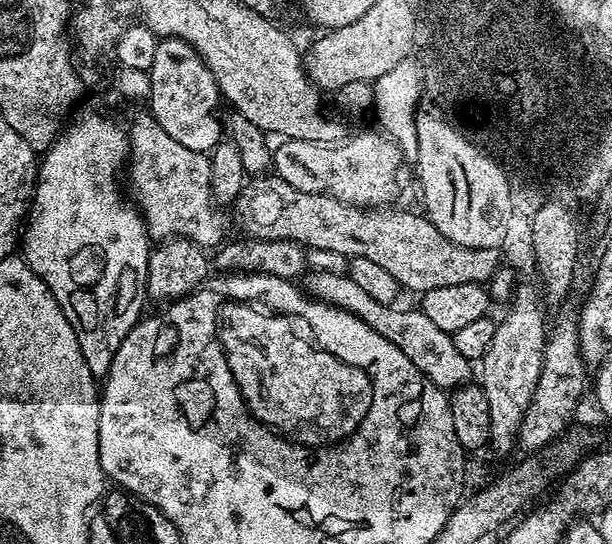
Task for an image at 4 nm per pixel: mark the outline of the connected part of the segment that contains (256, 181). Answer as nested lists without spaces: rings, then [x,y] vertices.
[[[267,173],[261,177],[254,177],[242,188],[236,200],[238,219],[247,236],[252,239],[267,239],[268,241],[296,241],[305,248],[332,249],[333,252],[342,253],[349,257],[359,255],[368,257],[375,265],[388,269],[392,277],[403,288],[406,287],[415,293],[421,293],[439,287],[440,285],[468,285],[469,283],[489,284],[490,279],[500,266],[499,248],[468,249],[464,245],[456,245],[448,241],[432,225],[425,214],[413,215],[410,211],[390,211],[394,209],[363,209],[355,207],[352,203],[342,203],[327,195],[313,195],[304,193],[288,181],[279,179],[277,174]]]

